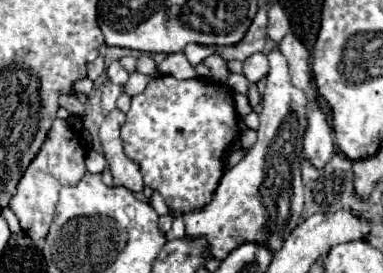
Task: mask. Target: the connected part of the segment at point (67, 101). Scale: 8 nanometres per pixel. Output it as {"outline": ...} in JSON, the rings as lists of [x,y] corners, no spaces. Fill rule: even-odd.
{"outline":[[[61,95],[61,97],[59,97],[59,103],[61,103],[61,107],[65,107],[71,115],[85,117],[85,105],[83,105],[75,95]]]}

